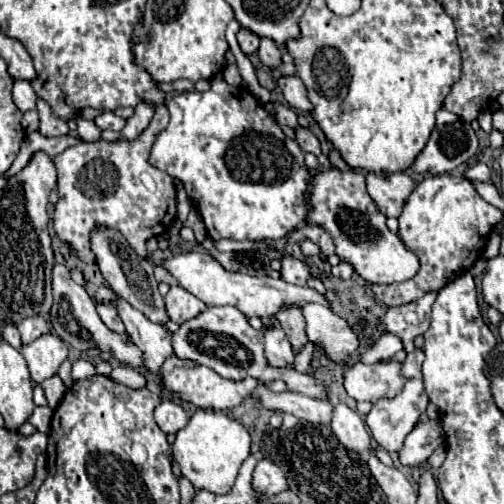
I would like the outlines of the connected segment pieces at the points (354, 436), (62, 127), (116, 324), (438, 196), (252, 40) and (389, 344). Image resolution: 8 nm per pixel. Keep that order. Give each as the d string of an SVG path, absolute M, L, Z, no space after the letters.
M338 404L334 408L334 418L332 418L332 432L344 444L348 450L364 454L370 450L372 438L368 434L366 422L360 418L358 412L350 410L346 404Z
M38 100L38 116L40 116L40 134L42 136L64 136L64 134L68 134L68 124L64 120L56 118L44 100Z
M98 304L98 314L102 318L102 322L110 328L110 330L120 330L124 332L124 324L120 320L120 316L116 314L116 310L112 310L112 306L106 306L106 304Z
M450 174L424 178L410 194L398 218L398 236L420 260L420 270L412 280L392 284L392 290L386 290L386 284L372 284L374 296L378 296L382 304L394 308L408 304L426 292L438 292L476 264L486 248L494 224L498 224L500 218L502 210L482 200L466 178Z
M242 30L236 36L238 36L238 44L240 44L240 48L242 48L244 54L254 54L258 50L260 38L256 38L256 34L252 34L248 30Z
M384 334L370 350L366 350L364 354L358 356L358 362L378 362L378 360L384 360L384 358L392 358L396 352L400 352L404 348L402 340L394 334Z

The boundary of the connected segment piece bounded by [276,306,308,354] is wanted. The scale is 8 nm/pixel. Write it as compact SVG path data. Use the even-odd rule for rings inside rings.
M292 306L292 310L282 310L276 318L280 320L282 330L288 336L294 354L298 354L302 350L302 346L308 342L306 322L304 322L304 316L302 316L302 310L296 308L296 306Z

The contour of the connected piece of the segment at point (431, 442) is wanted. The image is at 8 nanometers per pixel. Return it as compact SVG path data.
M440 420L418 422L414 430L406 436L404 448L400 450L400 462L414 468L426 462L440 444L444 444L444 430Z

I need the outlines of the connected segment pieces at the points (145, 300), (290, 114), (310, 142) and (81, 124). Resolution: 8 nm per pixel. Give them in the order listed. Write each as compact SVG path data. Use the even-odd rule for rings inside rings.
M100 230L92 234L92 250L96 254L96 262L102 270L102 276L118 296L130 302L154 324L166 324L170 320L164 306L164 298L158 292L158 282L152 274L152 266L140 266L138 254L128 246L128 242L124 242L124 238L120 238L120 234L116 234L116 230Z
M272 102L272 110L274 110L274 118L276 118L276 122L280 126L284 126L284 124L288 124L290 128L296 128L298 126L296 112L292 108L288 108L288 106L280 104L280 102Z
M302 126L296 128L296 142L300 144L300 148L302 148L304 152L312 152L312 154L316 154L316 156L322 154L318 138L316 138L308 128L302 128Z
M78 118L78 134L84 142L98 142L102 140L102 130L94 124L94 122L88 122L88 120L82 120Z

